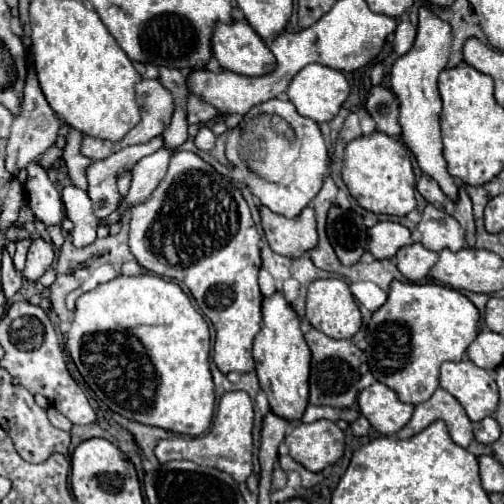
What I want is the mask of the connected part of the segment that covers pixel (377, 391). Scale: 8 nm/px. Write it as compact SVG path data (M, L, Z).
M378 381L360 393L358 405L370 425L382 435L398 433L410 421L414 411L414 405L402 403L390 387Z

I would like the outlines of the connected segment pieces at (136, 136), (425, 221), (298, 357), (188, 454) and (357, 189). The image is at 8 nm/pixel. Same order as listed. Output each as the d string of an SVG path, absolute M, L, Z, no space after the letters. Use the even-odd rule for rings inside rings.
M142 79L136 85L136 103L140 105L142 121L120 141L120 149L128 145L148 143L150 139L162 135L162 131L170 125L174 113L172 93L162 87L160 81Z
M426 205L422 221L418 223L418 231L422 233L420 243L430 251L458 251L464 247L464 229L460 227L460 223L434 205Z
M274 293L262 301L264 325L254 339L254 361L260 387L268 397L270 411L292 421L304 415L308 405L308 373L310 373L310 349L300 331L300 317L282 293Z
M230 391L222 395L214 425L210 427L210 431L198 437L179 434L170 439L160 439L154 447L154 455L160 463L172 461L172 459L188 459L198 465L216 467L232 475L238 483L244 483L252 473L252 423L254 423L254 411L252 411L252 401L248 393Z
M376 131L368 137L358 137L346 145L344 151L344 169L342 179L348 185L352 197L360 207L376 215L408 215L416 209L416 179L412 171L412 161L406 145L400 141Z

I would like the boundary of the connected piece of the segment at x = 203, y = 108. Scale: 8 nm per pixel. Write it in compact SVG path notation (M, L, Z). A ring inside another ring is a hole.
M188 95L188 123L208 123L216 119L220 113L206 101L202 101L198 95Z

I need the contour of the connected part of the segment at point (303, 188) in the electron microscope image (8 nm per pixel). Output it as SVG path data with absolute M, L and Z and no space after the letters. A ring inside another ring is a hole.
M270 99L258 107L254 107L254 115L258 113L272 113L272 115L280 115L282 119L286 119L292 129L296 131L296 137L300 141L300 157L296 159L296 179L286 185L286 187L280 187L276 183L270 183L270 181L264 181L262 177L254 175L252 171L246 171L246 185L252 189L252 193L274 213L278 215L284 215L284 217L296 217L300 215L300 211L316 197L316 193L320 191L322 187L322 181L324 181L324 175L328 171L328 149L324 145L324 137L318 129L318 123L308 119L308 117L302 117L296 107L290 103L290 101L280 101L280 99Z

